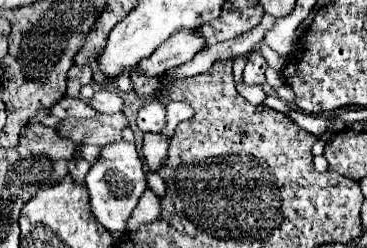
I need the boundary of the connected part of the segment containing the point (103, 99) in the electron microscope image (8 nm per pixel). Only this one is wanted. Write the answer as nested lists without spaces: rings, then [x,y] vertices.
[[[99,90],[95,92],[95,96],[89,100],[89,106],[97,112],[103,112],[103,114],[115,114],[121,110],[123,106],[123,98],[115,92],[107,92],[107,90]]]

